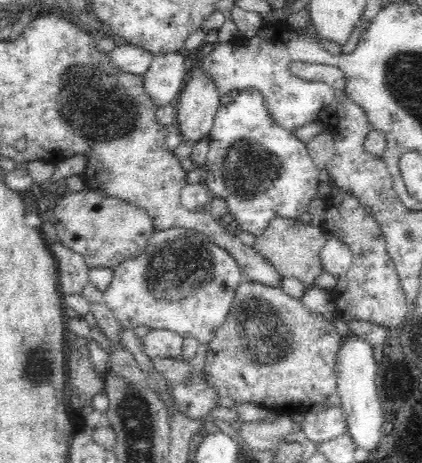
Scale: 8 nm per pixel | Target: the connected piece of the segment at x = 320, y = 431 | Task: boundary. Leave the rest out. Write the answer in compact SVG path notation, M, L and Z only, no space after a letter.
M340 405L328 407L325 411L317 413L309 409L300 412L300 415L303 420L302 429L315 447L342 436L348 430L346 414Z

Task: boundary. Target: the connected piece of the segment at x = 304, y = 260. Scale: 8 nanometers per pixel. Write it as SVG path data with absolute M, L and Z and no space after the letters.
M278 215L268 223L264 232L256 237L252 247L258 254L261 254L272 266L274 266L282 279L295 278L302 282L304 286L310 288L314 287L314 280L324 272L324 267L322 266L319 255L328 237L324 229L325 227L323 226L311 226L309 223L303 223L299 218L292 219Z

